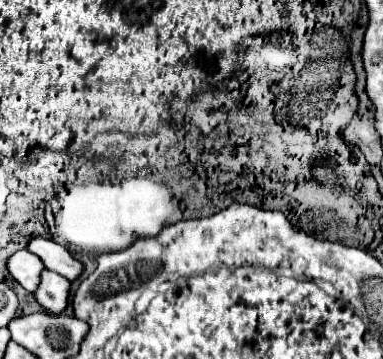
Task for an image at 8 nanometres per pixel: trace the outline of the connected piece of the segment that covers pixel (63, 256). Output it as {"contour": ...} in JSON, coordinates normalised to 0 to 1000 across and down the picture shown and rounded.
{"contour":[[[91,660],[91,666],[76,671],[70,694],[86,699],[86,705],[97,705],[128,755],[154,760],[154,766],[175,772],[180,783],[196,783],[217,760],[217,733],[206,721],[196,721],[180,705],[175,688],[133,671],[133,666]]]}

